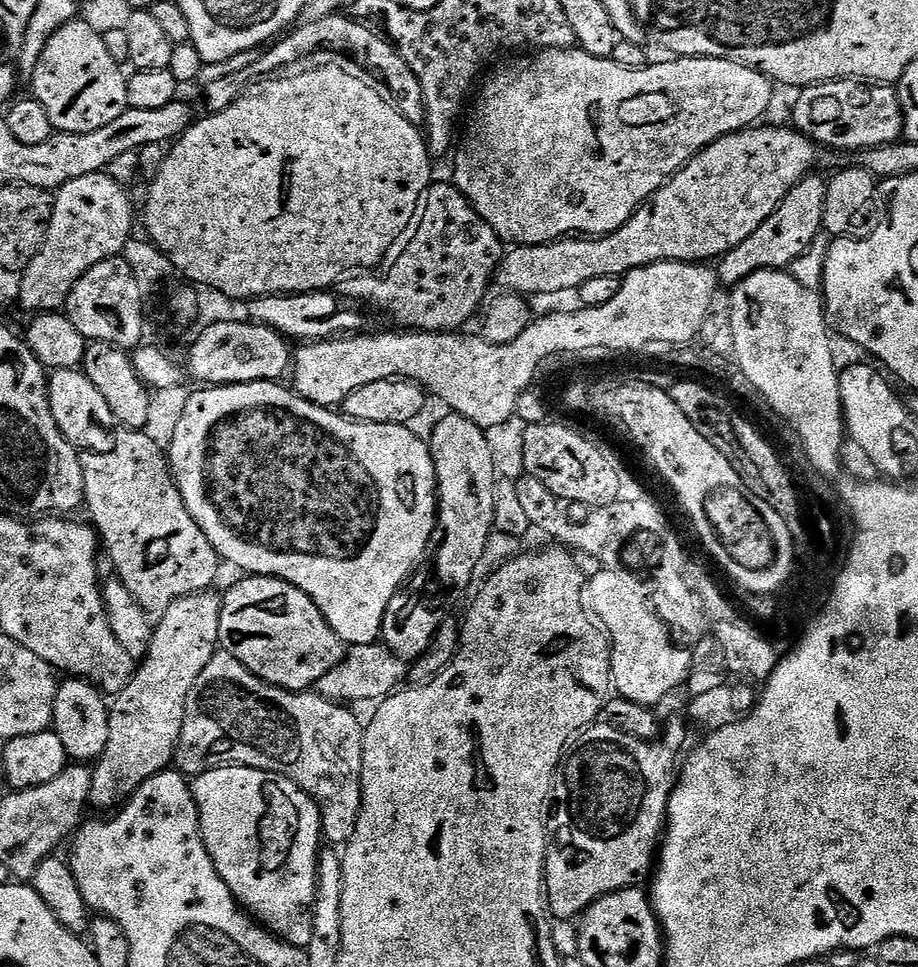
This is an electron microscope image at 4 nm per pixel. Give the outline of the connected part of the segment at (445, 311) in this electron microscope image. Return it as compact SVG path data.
M436 182L429 187L422 215L411 233L412 241L410 236L399 249L400 257L398 252L391 261L392 269L381 280L375 280L372 274L361 275L360 284L352 288L354 299L369 300L374 307L388 312L396 323L393 325L404 330L460 332L463 324L481 311L488 283L493 283L500 257L506 251L498 233L480 217L455 183L447 183Z

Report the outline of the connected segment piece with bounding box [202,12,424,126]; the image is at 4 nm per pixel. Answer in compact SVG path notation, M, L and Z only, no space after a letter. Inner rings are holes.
M340 12L330 14L326 18L318 18L318 22L306 22L295 27L280 39L277 39L271 46L264 48L262 58L254 62L254 66L241 70L237 76L229 74L227 78L221 78L203 85L204 104L208 107L209 113L226 110L226 106L234 106L234 102L240 97L241 91L257 80L275 77L283 73L291 64L299 62L303 56L312 56L323 48L345 48L356 56L364 56L368 68L381 80L379 83L386 89L387 95L394 101L397 110L417 126L424 124L424 98L422 96L422 82L418 82L418 74L406 66L402 54L393 46L392 41L385 38L379 31L367 28L360 20L352 16L344 16Z

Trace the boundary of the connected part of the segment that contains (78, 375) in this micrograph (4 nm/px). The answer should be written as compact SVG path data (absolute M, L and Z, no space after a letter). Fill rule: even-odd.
M71 368L61 372L53 371L48 381L48 397L50 410L54 414L54 422L58 422L58 430L80 452L106 454L114 450L114 442L118 425L114 414L110 414L110 406L102 399L94 382L86 378L83 371Z

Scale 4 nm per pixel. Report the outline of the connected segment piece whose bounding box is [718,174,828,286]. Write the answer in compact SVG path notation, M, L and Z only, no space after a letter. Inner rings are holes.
M809 174L802 182L794 185L790 194L786 194L784 201L776 207L774 214L770 214L770 218L766 218L766 222L762 222L762 226L758 226L758 230L754 230L754 234L746 238L746 242L722 257L718 264L718 280L721 285L741 284L755 272L791 269L792 263L806 254L806 248L810 246L810 242L814 242L824 226L828 185L823 175L816 175Z

